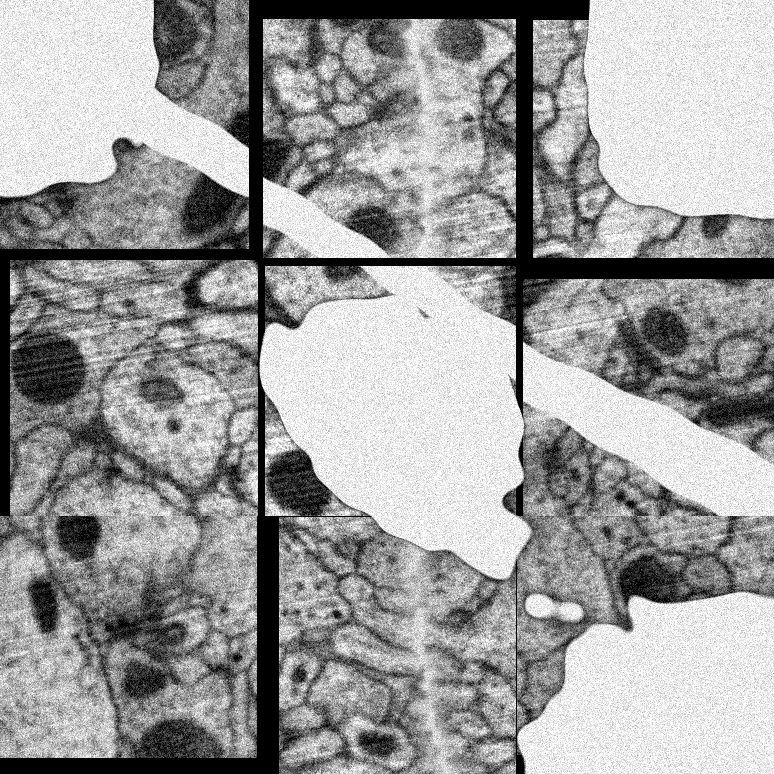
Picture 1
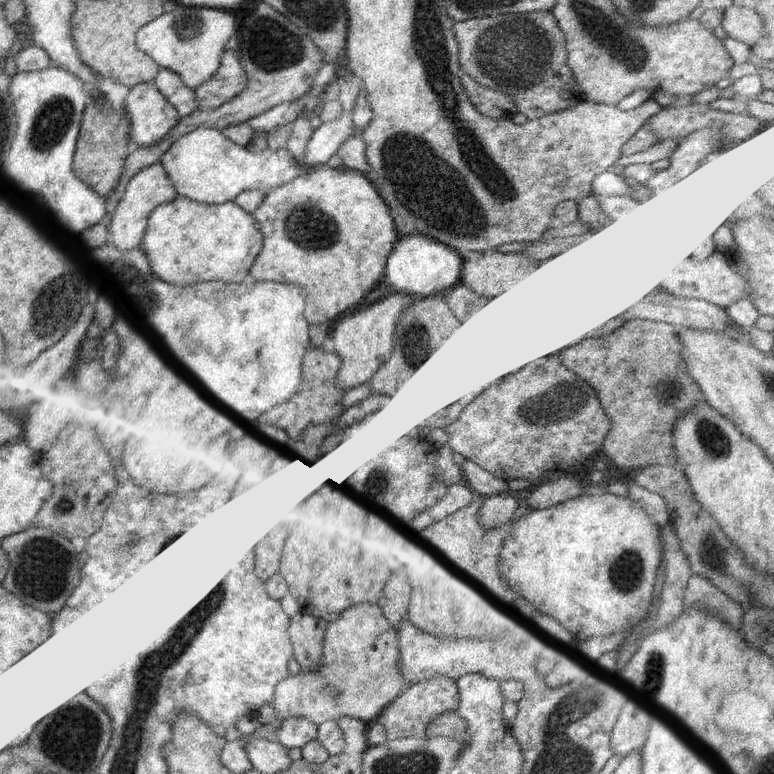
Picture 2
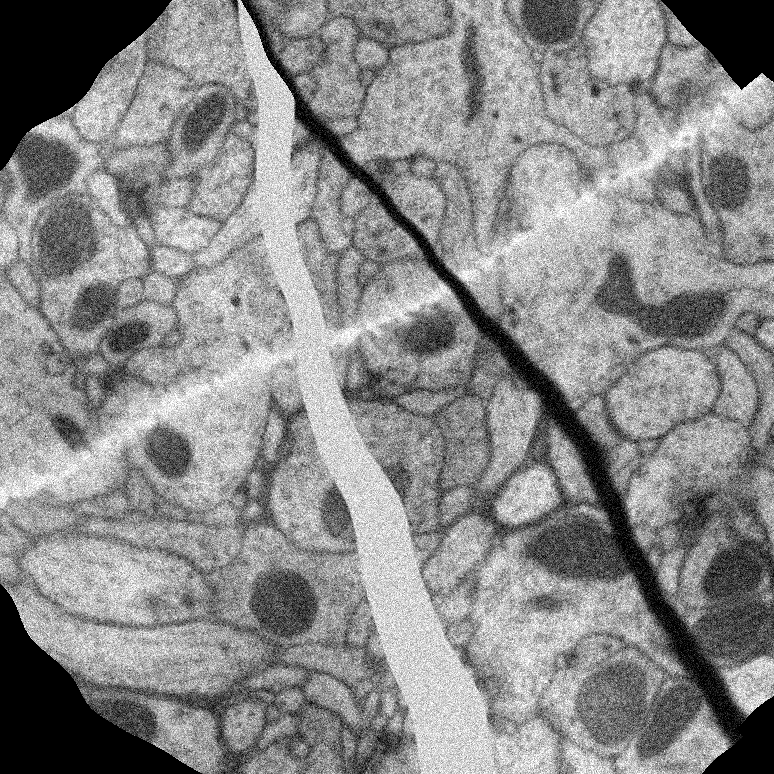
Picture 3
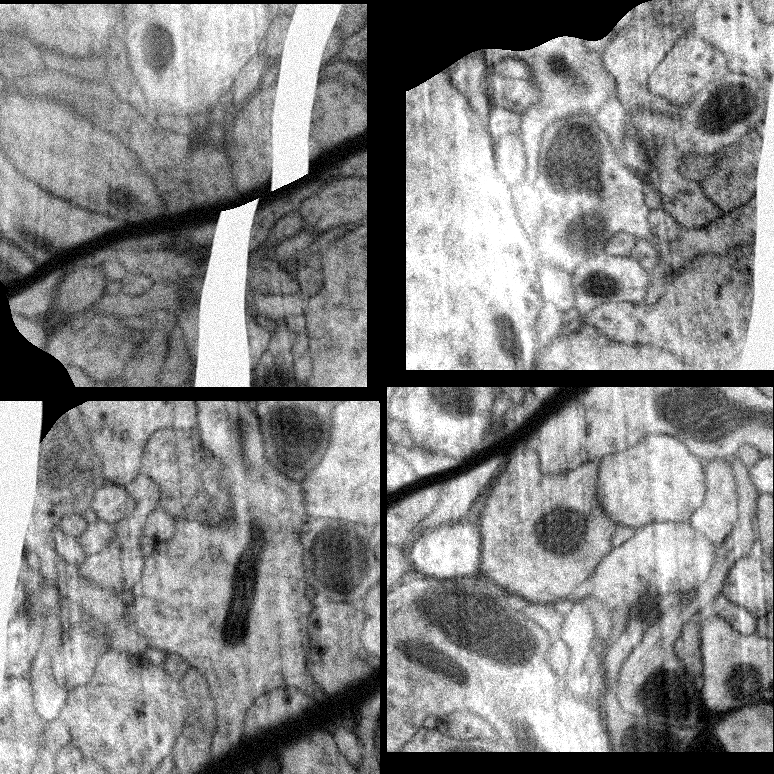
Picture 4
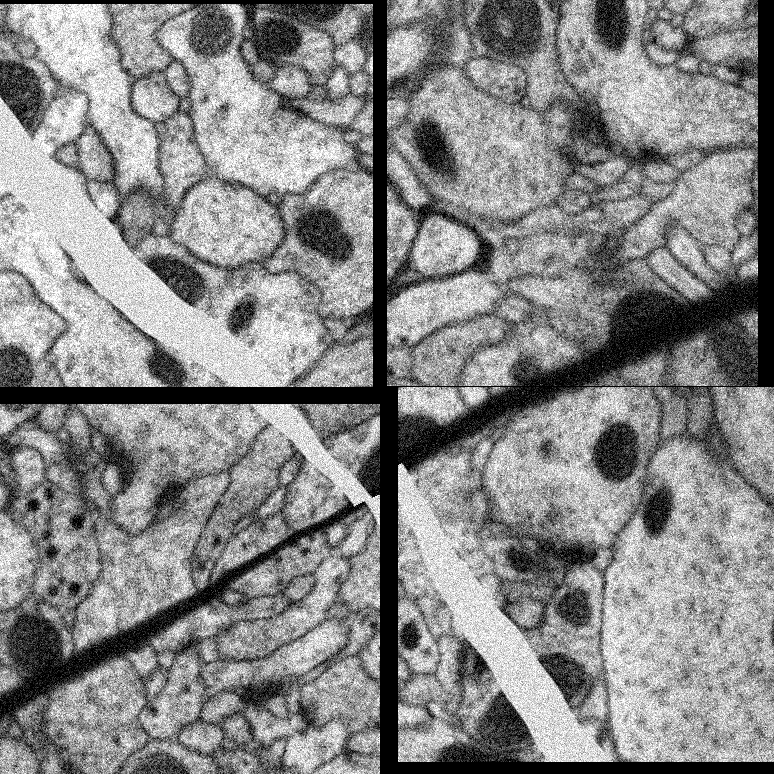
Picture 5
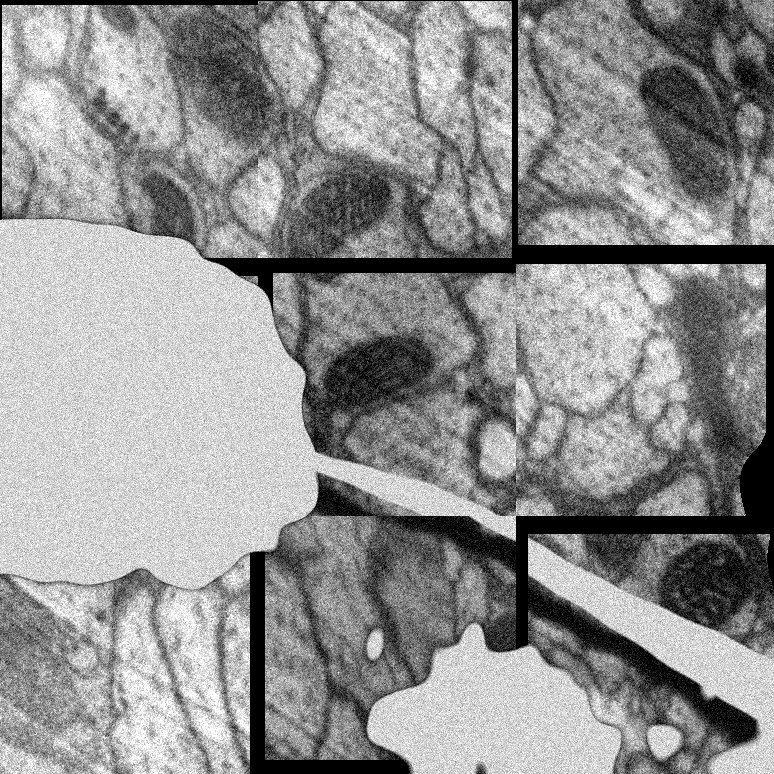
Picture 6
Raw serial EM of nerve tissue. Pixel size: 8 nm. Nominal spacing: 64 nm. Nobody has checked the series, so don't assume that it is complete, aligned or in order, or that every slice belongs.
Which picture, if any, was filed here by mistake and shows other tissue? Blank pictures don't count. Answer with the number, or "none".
6

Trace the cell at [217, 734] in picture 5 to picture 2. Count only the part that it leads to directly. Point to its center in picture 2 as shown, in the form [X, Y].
[268, 758]

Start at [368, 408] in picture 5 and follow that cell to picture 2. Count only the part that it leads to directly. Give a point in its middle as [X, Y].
[319, 400]

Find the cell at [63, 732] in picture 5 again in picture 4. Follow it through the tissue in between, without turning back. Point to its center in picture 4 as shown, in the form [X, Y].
[187, 475]

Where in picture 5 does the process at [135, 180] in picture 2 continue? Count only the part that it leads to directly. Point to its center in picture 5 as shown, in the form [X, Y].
[182, 164]

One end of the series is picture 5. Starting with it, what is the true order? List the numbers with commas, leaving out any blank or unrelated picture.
5, 1, 3, 4, 2

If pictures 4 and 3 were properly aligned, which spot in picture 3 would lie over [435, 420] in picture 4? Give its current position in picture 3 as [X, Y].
[422, 360]

